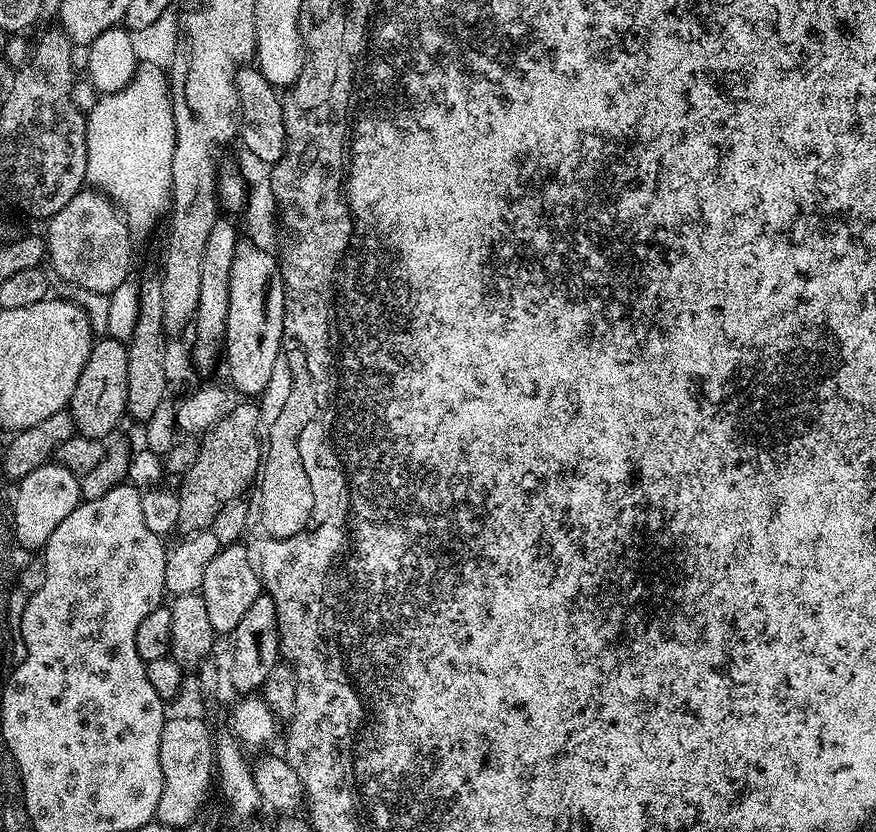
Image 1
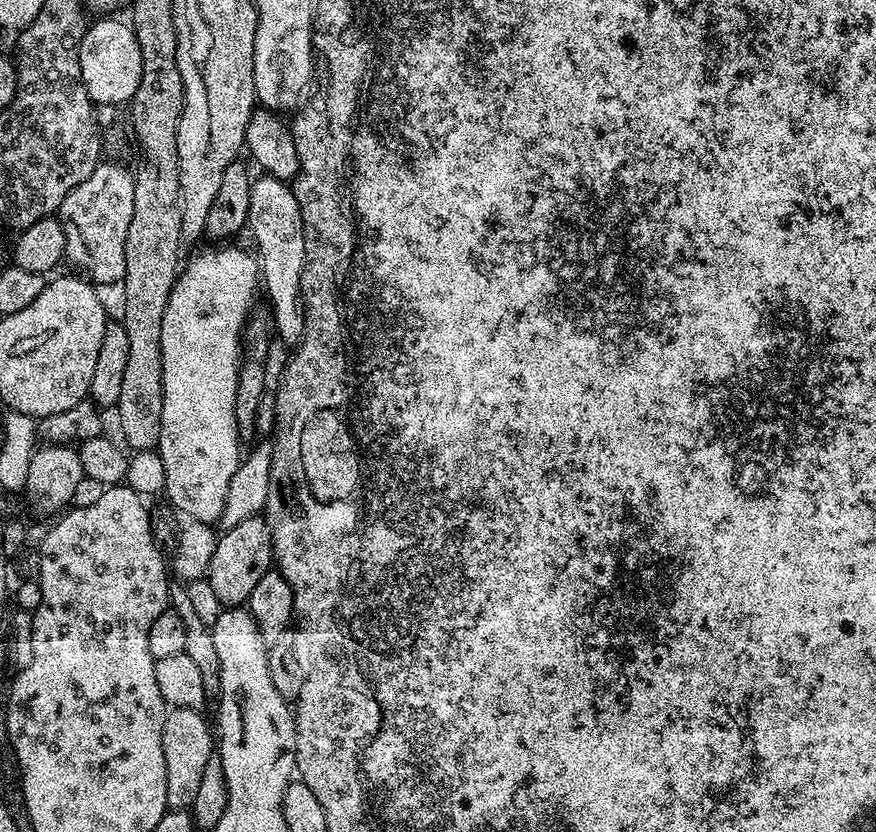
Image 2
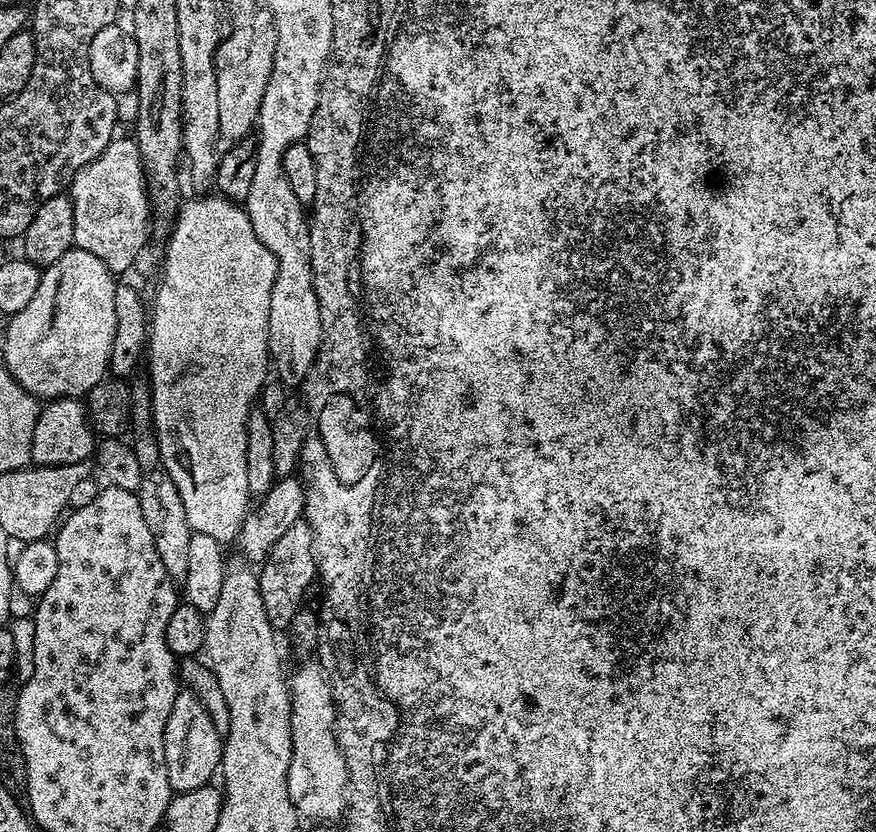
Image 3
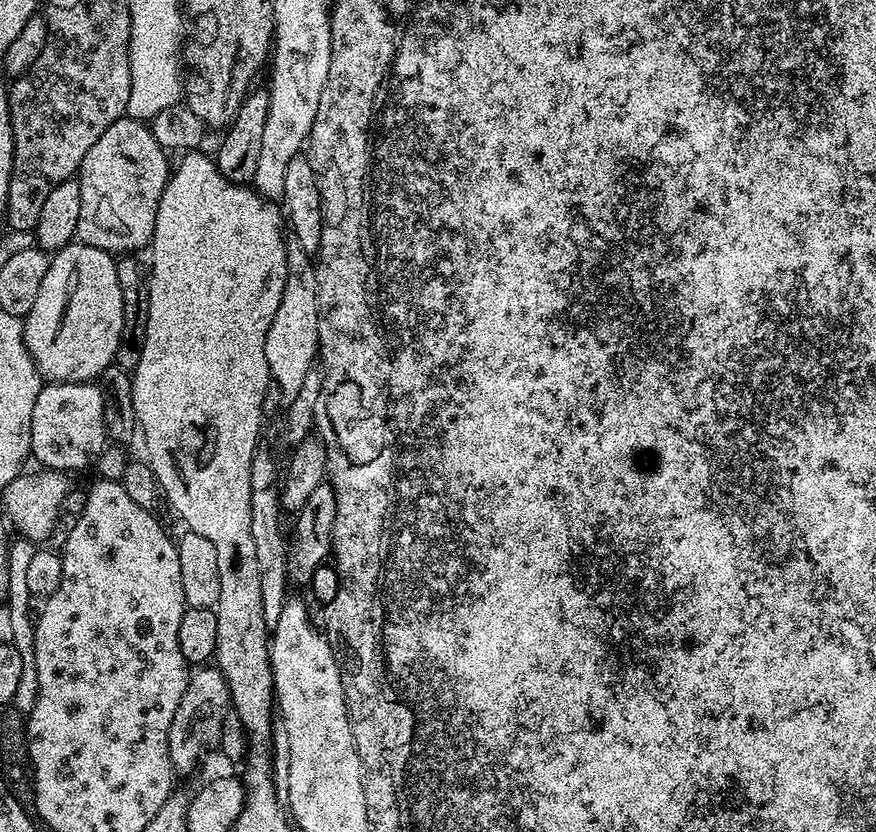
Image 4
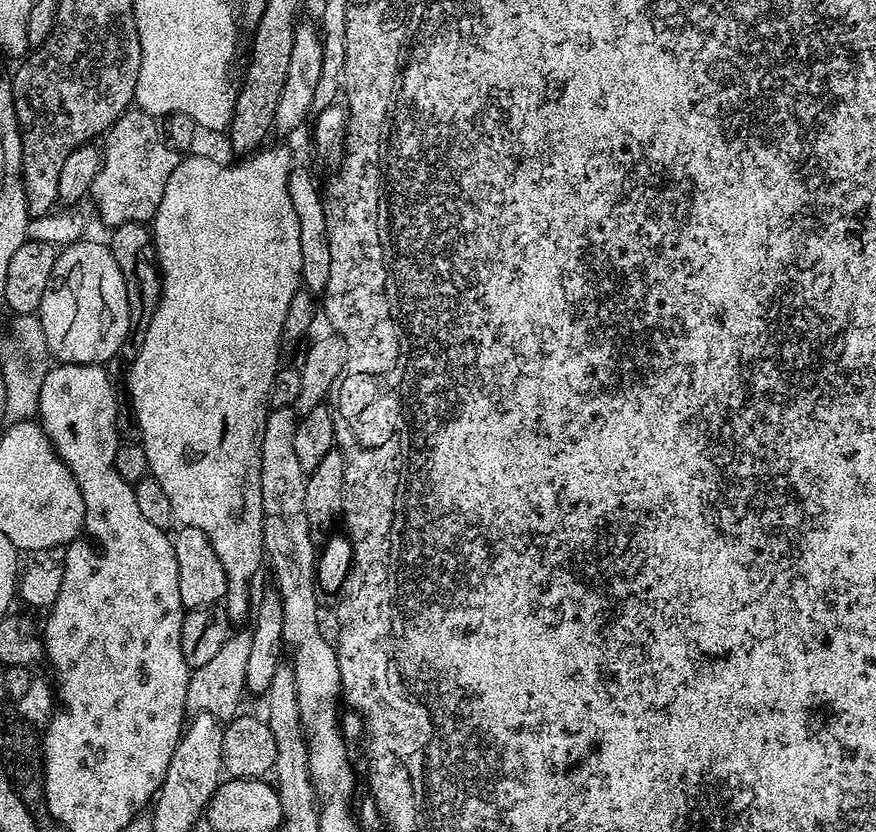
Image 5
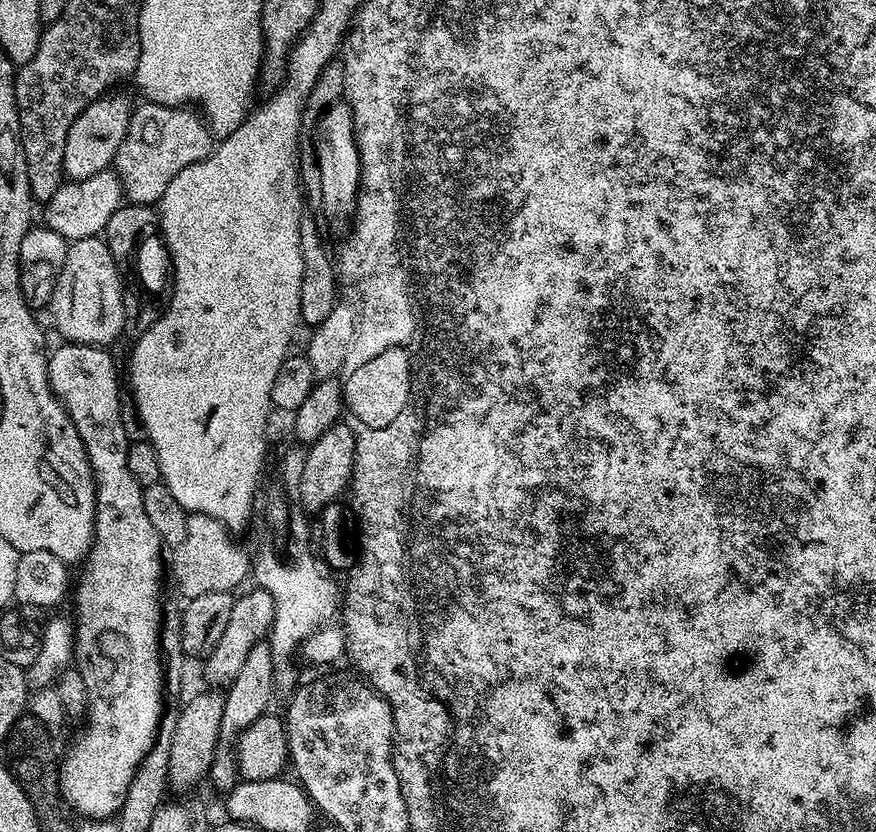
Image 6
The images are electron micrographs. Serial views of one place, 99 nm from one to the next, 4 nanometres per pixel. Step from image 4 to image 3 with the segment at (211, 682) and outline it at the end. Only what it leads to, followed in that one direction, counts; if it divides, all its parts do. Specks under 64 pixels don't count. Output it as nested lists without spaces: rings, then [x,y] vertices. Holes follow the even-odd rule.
[[[189,690],[177,691],[174,706],[170,706],[170,718],[166,718],[164,731],[166,750],[166,778],[170,778],[173,793],[189,792],[209,787],[212,775],[219,773],[224,758],[222,738],[215,730],[215,724],[207,713],[199,696]]]

